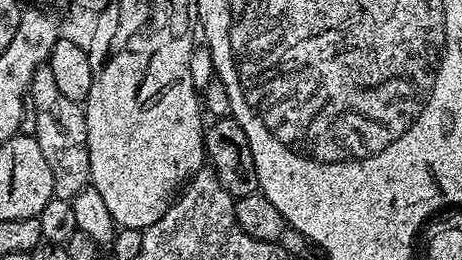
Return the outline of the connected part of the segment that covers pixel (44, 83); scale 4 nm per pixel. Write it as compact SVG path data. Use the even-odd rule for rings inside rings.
M44 66L38 68L31 79L29 112L36 118L34 137L37 146L41 146L41 154L45 154L49 170L53 170L54 197L70 201L91 183L84 109L80 101L65 98L65 94L61 94L56 80L53 79L53 70Z

